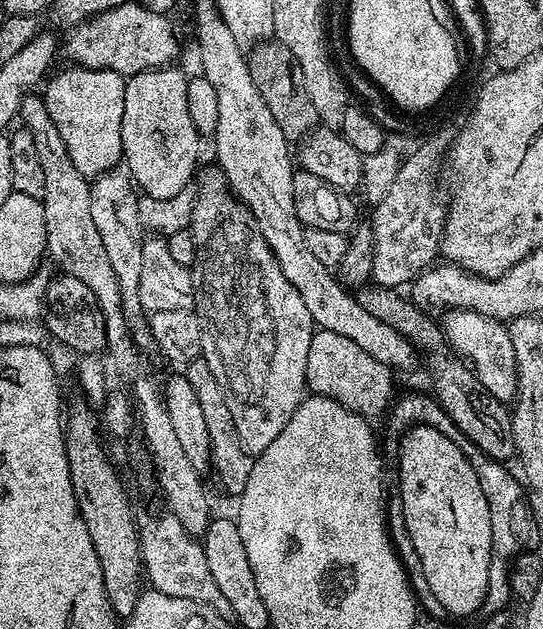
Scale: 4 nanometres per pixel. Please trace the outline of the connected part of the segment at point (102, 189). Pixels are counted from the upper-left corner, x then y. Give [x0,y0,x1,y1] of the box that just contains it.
[90,168,152,347]

